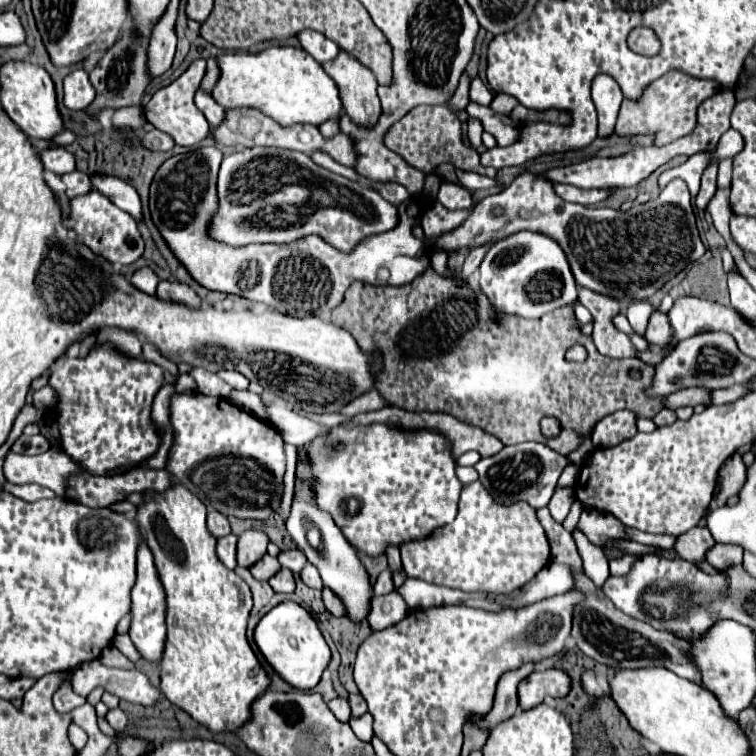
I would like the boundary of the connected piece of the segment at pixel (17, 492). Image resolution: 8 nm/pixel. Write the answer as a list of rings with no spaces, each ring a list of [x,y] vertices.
[[[27,483],[27,485],[9,485],[7,489],[9,493],[13,493],[15,497],[23,499],[23,501],[39,501],[45,497],[55,497],[55,493],[51,489],[45,489],[41,485],[35,483]]]

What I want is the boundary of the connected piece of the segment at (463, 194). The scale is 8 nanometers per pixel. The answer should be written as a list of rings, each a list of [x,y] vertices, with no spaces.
[[[441,183],[441,187],[439,187],[439,201],[449,211],[471,209],[473,207],[471,195],[463,187],[453,185],[453,183]]]

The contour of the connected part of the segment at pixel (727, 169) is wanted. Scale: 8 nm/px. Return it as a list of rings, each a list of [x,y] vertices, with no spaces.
[[[723,159],[721,161],[721,171],[719,171],[719,177],[717,177],[717,187],[719,189],[727,189],[731,185],[731,163],[733,163],[733,159]]]

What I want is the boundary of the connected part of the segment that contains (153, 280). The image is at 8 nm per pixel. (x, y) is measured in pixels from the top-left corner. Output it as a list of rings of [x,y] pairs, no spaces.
[[[143,267],[139,269],[133,277],[131,277],[131,283],[135,289],[139,289],[141,293],[147,293],[147,295],[155,295],[155,289],[157,289],[157,275],[149,269],[149,267]]]

